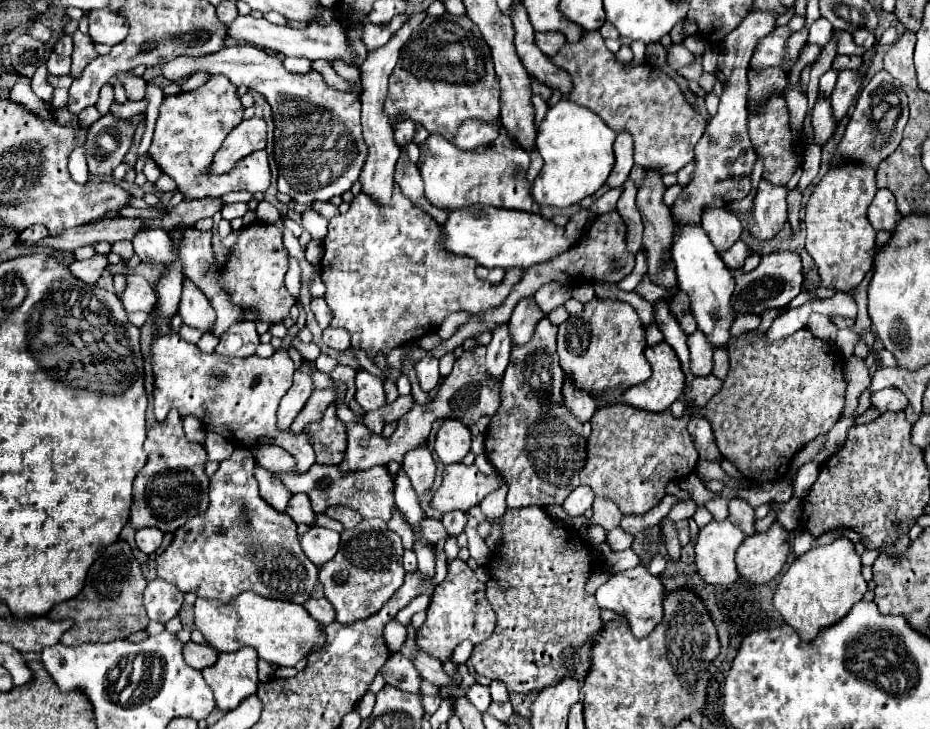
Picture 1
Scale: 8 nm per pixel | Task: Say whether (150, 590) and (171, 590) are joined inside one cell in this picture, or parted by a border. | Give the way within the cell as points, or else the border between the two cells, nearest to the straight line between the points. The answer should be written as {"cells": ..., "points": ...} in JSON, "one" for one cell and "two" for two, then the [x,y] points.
{"cells":"one","points":[[157,585]]}

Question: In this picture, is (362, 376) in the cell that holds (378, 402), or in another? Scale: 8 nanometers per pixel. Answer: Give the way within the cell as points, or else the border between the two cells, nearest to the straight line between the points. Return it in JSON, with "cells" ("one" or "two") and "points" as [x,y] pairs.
{"cells":"one","points":[[367,378]]}

